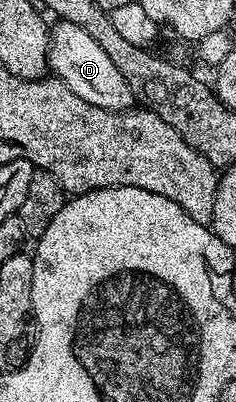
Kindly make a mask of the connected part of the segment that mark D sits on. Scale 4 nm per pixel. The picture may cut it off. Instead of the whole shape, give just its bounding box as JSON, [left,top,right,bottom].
[47,19,135,112]

